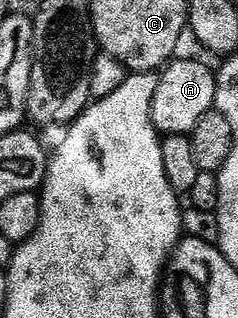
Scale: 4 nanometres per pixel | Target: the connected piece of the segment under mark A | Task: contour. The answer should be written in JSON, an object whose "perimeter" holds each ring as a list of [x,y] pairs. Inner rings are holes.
{"perimeter":[[[181,58],[170,61],[160,71],[155,88],[155,100],[151,104],[153,126],[162,135],[192,135],[194,128],[217,105],[217,76],[214,67],[205,62],[196,62],[193,58]]]}

